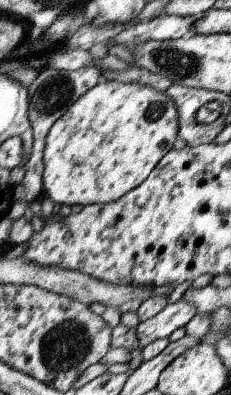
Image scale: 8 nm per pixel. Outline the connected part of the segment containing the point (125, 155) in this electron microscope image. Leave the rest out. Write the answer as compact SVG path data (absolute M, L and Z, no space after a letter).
M99 81L54 122L43 153L44 192L55 204L107 204L136 189L178 139L178 112L166 92L140 83Z

